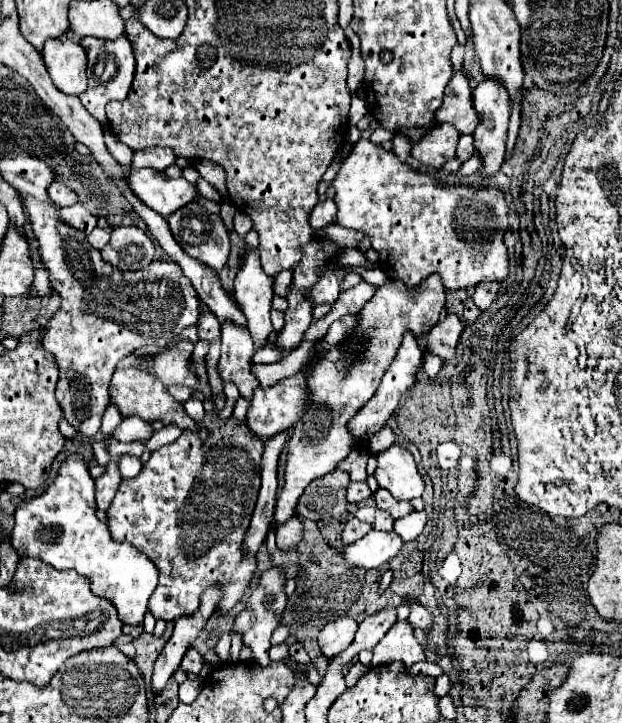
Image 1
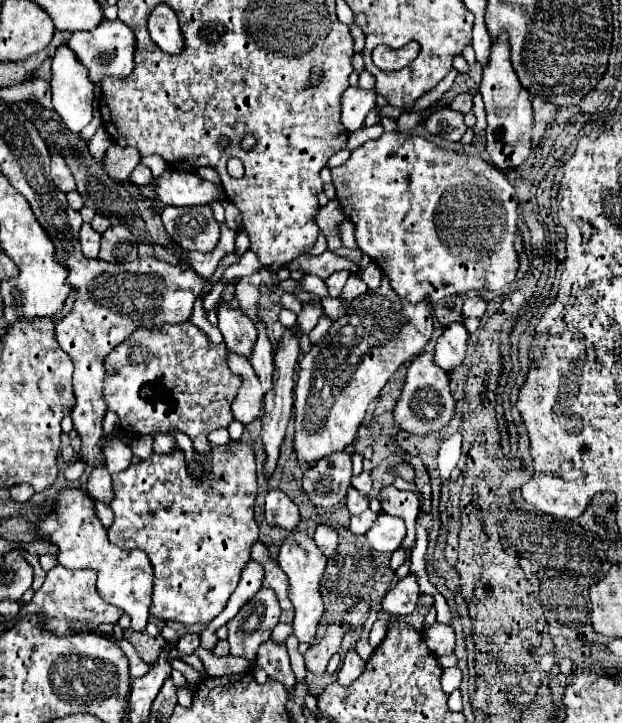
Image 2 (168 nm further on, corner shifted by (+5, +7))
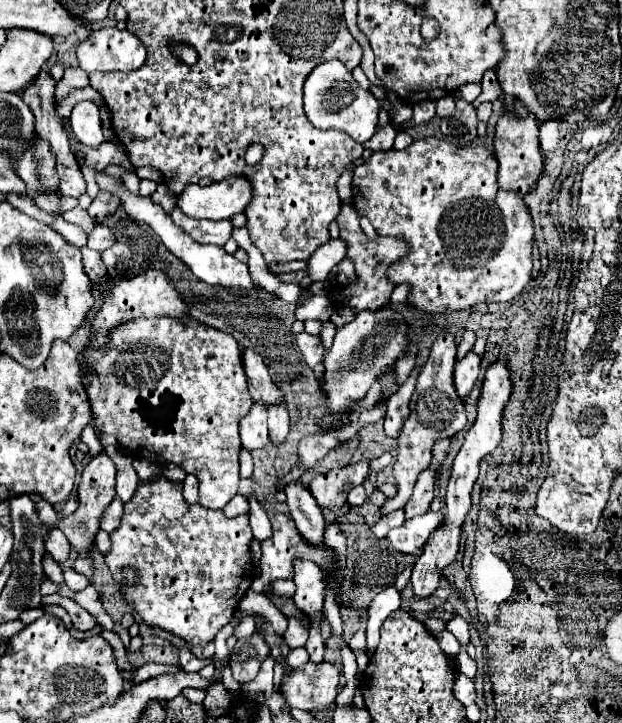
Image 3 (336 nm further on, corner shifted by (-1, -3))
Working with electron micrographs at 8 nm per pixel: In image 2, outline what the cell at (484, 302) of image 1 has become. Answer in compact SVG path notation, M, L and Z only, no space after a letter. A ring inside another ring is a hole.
M471 296L463 302L463 316L473 316L473 318L481 318L485 312L485 300L481 296Z

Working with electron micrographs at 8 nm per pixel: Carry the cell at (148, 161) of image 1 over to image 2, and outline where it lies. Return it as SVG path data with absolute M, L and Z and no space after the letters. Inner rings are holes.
M111 144L103 166L115 182L121 182L129 178L129 174L139 166L139 162L141 154L137 152L137 148L121 148L119 144Z

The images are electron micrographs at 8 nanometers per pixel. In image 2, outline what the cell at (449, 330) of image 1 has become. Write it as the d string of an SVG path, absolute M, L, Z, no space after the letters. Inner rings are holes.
M461 322L449 324L435 344L435 364L445 372L455 370L467 350L467 328Z

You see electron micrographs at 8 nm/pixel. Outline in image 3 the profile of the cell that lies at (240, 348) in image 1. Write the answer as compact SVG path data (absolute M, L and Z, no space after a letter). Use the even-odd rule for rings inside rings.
M253 404L251 412L239 422L239 436L245 450L253 452L269 444L267 434L267 410L263 404Z

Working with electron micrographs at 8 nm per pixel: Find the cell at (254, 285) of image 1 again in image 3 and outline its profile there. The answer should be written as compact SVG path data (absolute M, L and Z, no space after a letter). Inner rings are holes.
M285 404L269 408L269 438L275 446L283 444L289 434L289 414Z

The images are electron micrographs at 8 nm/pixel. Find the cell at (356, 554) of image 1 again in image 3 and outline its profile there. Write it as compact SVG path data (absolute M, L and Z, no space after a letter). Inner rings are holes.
M427 510L419 518L407 520L403 526L393 528L387 536L391 546L403 554L415 554L421 552L425 542L429 540L431 532L437 530L443 524L445 510Z

